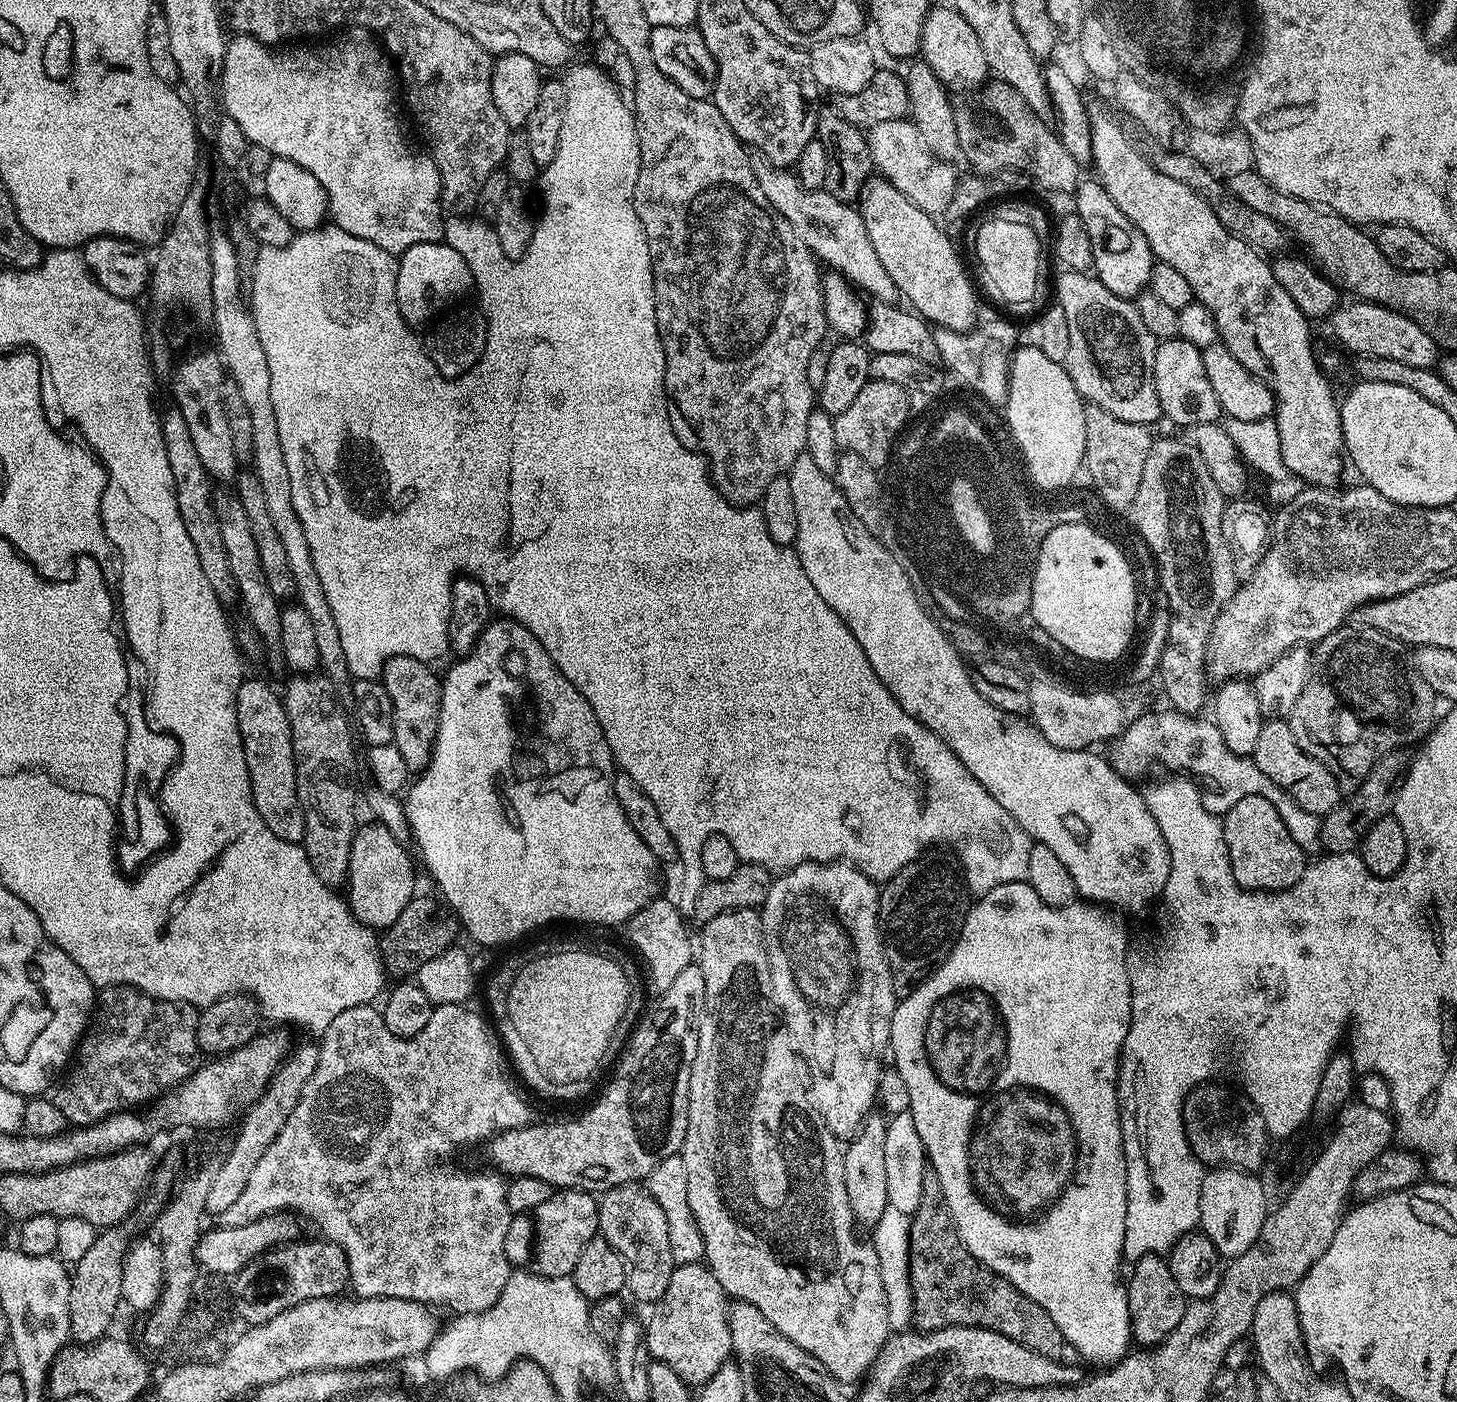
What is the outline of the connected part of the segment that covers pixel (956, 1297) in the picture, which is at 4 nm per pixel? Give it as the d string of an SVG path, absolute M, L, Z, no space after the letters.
M931 1166L922 1174L922 1202L918 1202L918 1210L912 1216L908 1273L912 1287L912 1324L919 1331L989 1328L1043 1356L1063 1357L1064 1336L1054 1326L1054 1318L1038 1302L1026 1298L1006 1278L991 1272L968 1253L944 1204L942 1182L938 1182L938 1174Z

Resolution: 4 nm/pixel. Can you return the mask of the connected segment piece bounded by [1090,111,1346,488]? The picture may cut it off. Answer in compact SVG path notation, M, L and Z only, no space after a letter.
M1093 111L1090 119L1091 167L1096 168L1095 179L1099 180L1106 194L1118 202L1118 210L1122 210L1122 214L1126 214L1126 218L1130 218L1130 222L1142 230L1153 257L1159 263L1174 266L1174 270L1178 270L1178 274L1190 282L1193 297L1206 306L1210 314L1214 314L1214 322L1220 331L1219 343L1225 344L1230 354L1234 354L1234 358L1238 358L1238 362L1242 362L1250 374L1258 377L1272 391L1276 399L1274 419L1278 426L1278 442L1282 446L1282 462L1288 467L1289 473L1314 488L1336 488L1346 456L1340 425L1340 400L1328 385L1329 377L1320 366L1318 352L1312 349L1308 317L1298 310L1298 306L1294 306L1290 294L1278 286L1271 263L1245 240L1239 240L1233 232L1227 232L1214 210L1198 193L1182 182L1174 182L1174 178L1166 178L1166 174L1152 167L1143 151L1139 152L1134 145L1128 144L1127 134L1120 129L1114 117Z

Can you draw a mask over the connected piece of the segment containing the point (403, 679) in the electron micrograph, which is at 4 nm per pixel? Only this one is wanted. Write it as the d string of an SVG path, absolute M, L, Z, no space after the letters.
M395 656L384 663L382 683L394 706L394 734L392 743L402 754L409 770L423 770L432 759L432 747L436 745L436 731L440 725L442 683L439 675L431 672L429 665L418 658Z

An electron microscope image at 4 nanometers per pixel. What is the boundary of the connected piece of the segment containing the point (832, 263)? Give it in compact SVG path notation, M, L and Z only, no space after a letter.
M760 162L755 165L755 169L758 186L762 186L762 194L766 194L770 206L774 206L774 210L778 214L782 214L782 218L786 218L786 222L790 222L794 234L798 234L798 238L802 238L802 242L821 265L829 264L827 267L831 271L839 272L849 285L855 286L857 289L860 287L866 295L873 296L871 298L873 301L882 304L897 303L898 293L894 286L894 278L890 278L890 274L886 274L886 266L882 266L878 253L870 243L870 234L866 234L866 222L853 205L838 202L838 198L834 198L829 192L823 190L806 190L800 185L800 179L796 177L795 171L787 168L775 168L770 163Z

